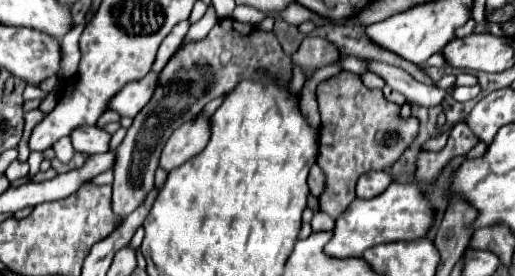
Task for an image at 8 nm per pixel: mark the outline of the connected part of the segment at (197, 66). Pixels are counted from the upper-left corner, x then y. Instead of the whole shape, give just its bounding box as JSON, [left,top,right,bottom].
[112,17,292,225]

